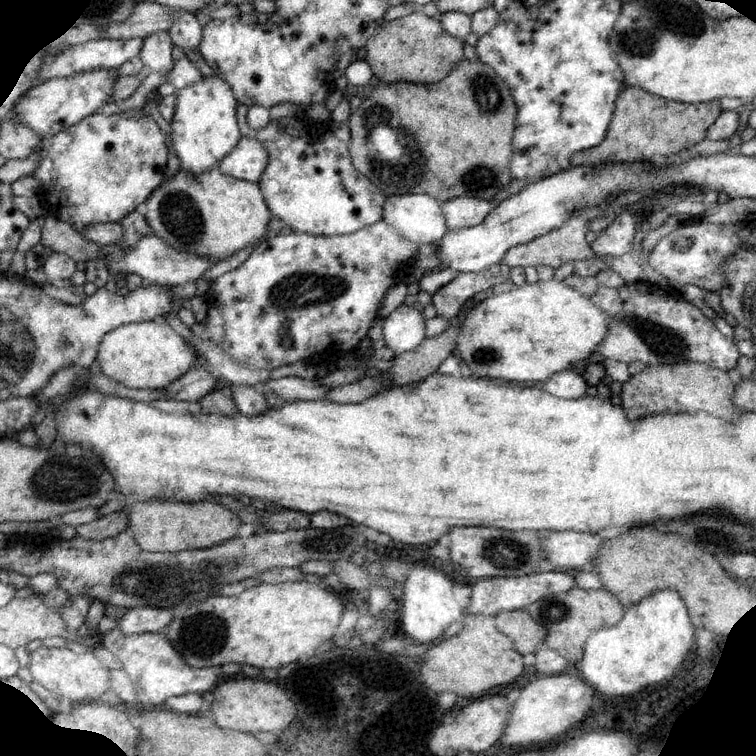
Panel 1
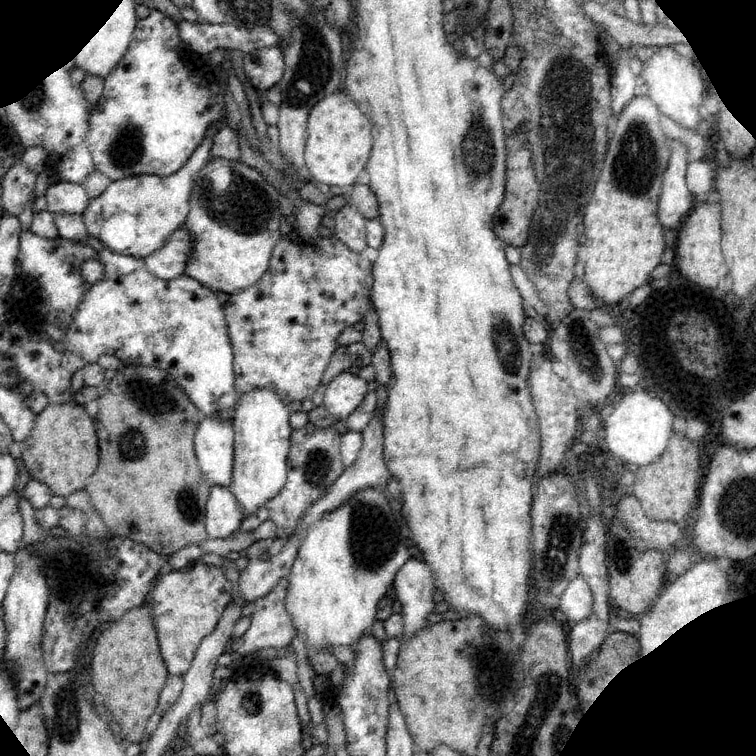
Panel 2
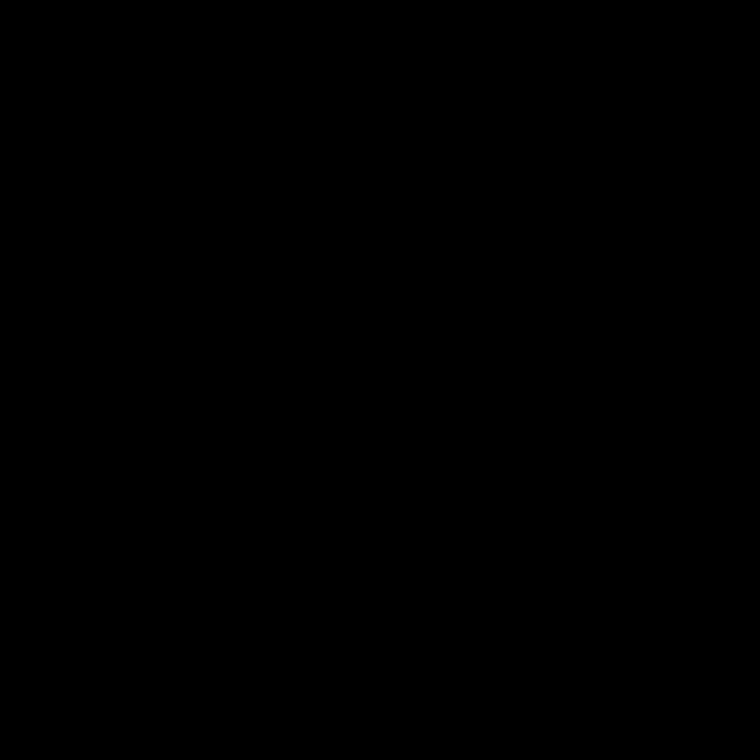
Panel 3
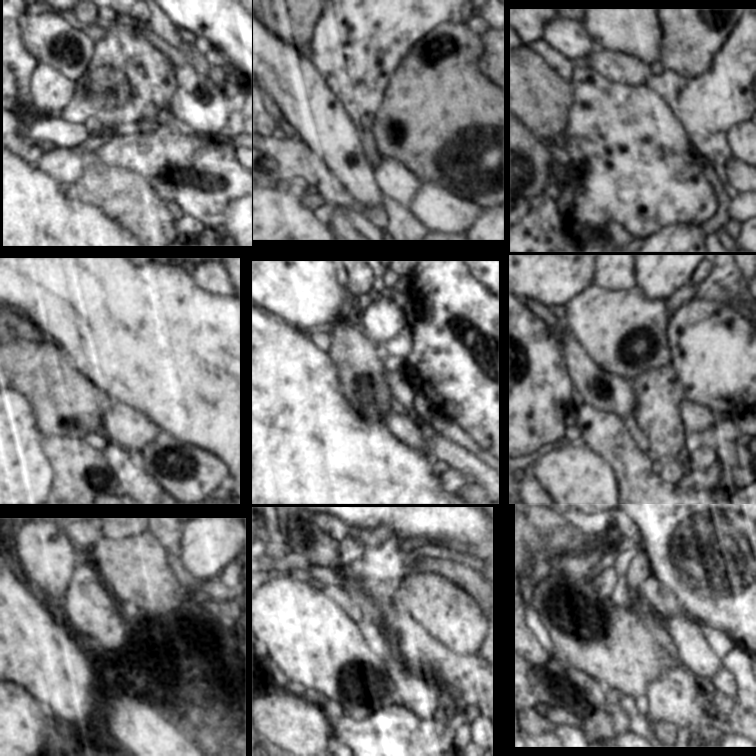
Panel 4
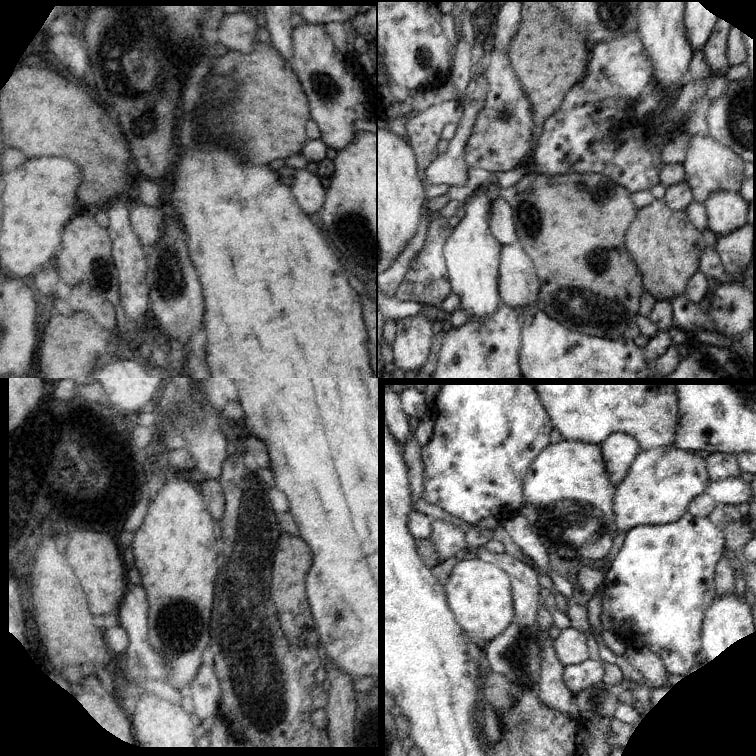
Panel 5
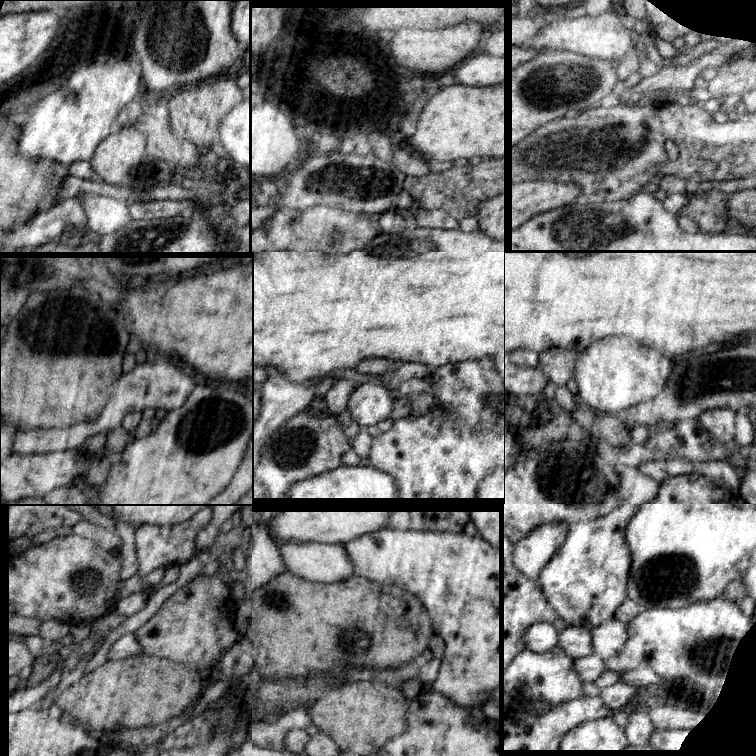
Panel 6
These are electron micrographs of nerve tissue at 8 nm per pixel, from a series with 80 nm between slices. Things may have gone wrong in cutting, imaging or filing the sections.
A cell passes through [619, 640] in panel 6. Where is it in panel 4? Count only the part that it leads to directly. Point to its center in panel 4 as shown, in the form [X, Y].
[755, 232]

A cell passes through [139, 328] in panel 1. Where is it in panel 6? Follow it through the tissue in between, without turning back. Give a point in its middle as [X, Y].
[617, 372]

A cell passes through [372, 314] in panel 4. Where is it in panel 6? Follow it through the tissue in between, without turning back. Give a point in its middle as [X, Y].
[369, 404]

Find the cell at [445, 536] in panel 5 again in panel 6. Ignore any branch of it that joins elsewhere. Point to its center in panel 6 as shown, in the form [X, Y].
[514, 379]

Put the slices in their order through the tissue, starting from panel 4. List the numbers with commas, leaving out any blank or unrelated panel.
4, 1, 5, 2, 6

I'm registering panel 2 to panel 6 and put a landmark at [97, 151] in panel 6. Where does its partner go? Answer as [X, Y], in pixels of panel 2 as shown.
[649, 612]

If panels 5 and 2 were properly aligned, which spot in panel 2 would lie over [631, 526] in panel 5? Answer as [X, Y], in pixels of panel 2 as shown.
[168, 181]

